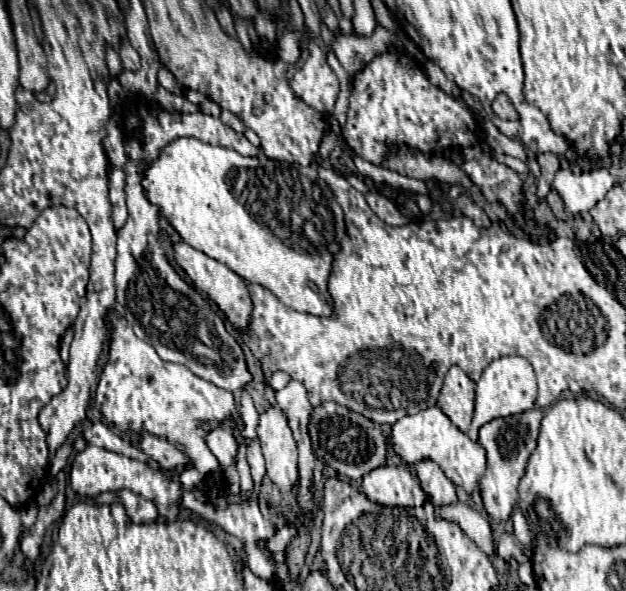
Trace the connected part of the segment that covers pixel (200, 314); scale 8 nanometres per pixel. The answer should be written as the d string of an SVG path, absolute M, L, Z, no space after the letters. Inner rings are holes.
M132 158L126 160L126 204L128 204L128 220L124 228L118 230L118 256L116 256L116 300L124 306L126 310L126 320L132 324L134 334L152 344L162 360L168 362L178 362L188 366L196 376L216 384L218 388L224 390L240 390L244 388L252 376L246 368L246 360L242 354L242 348L238 342L226 332L224 322L216 312L212 312L210 304L190 286L186 284L178 272L172 268L172 264L166 258L166 252L160 244L160 210L146 198L146 190L142 190L142 170L146 170L146 162L138 160L134 162Z

